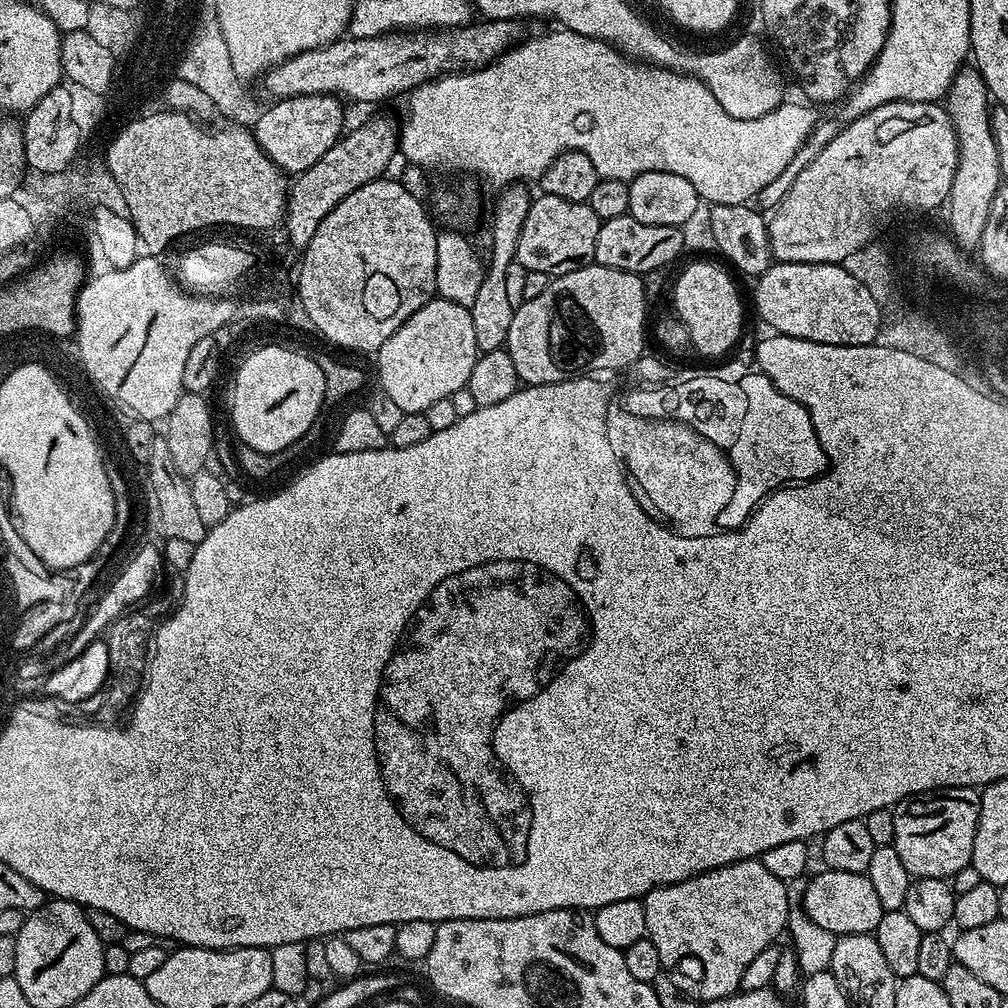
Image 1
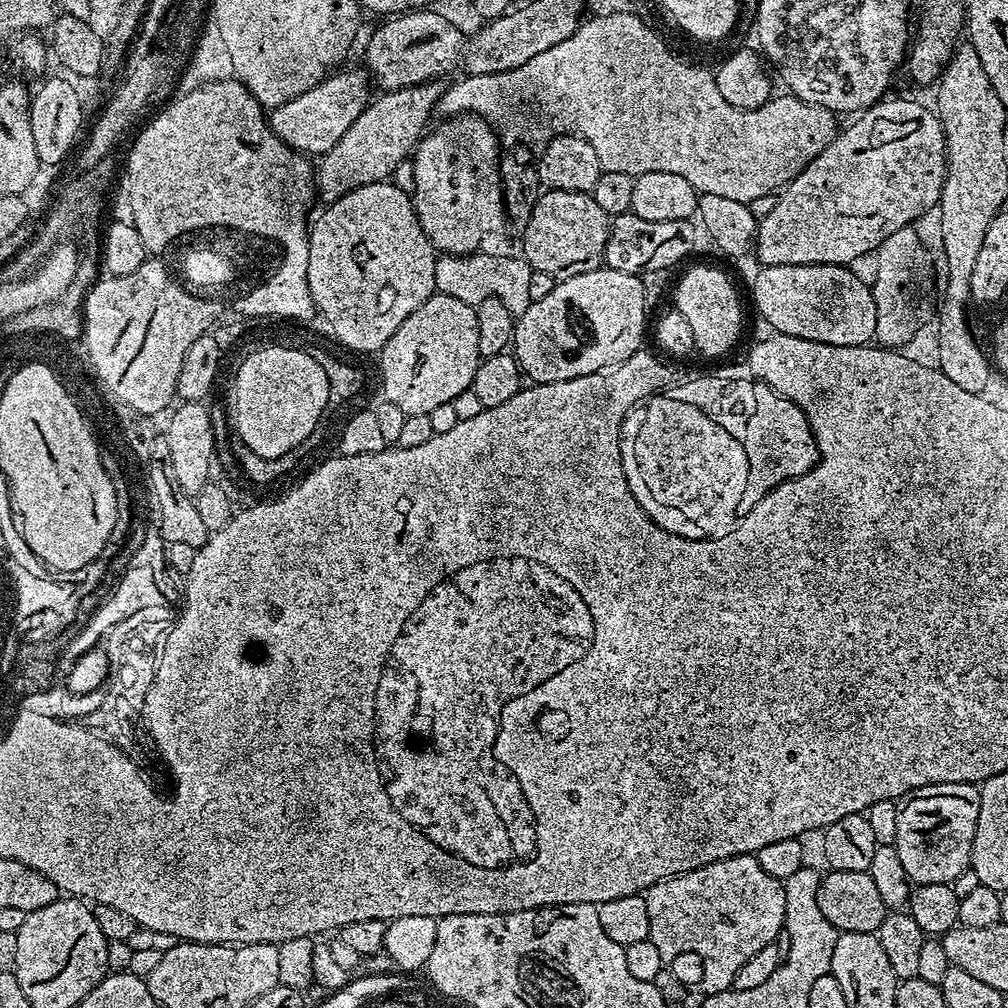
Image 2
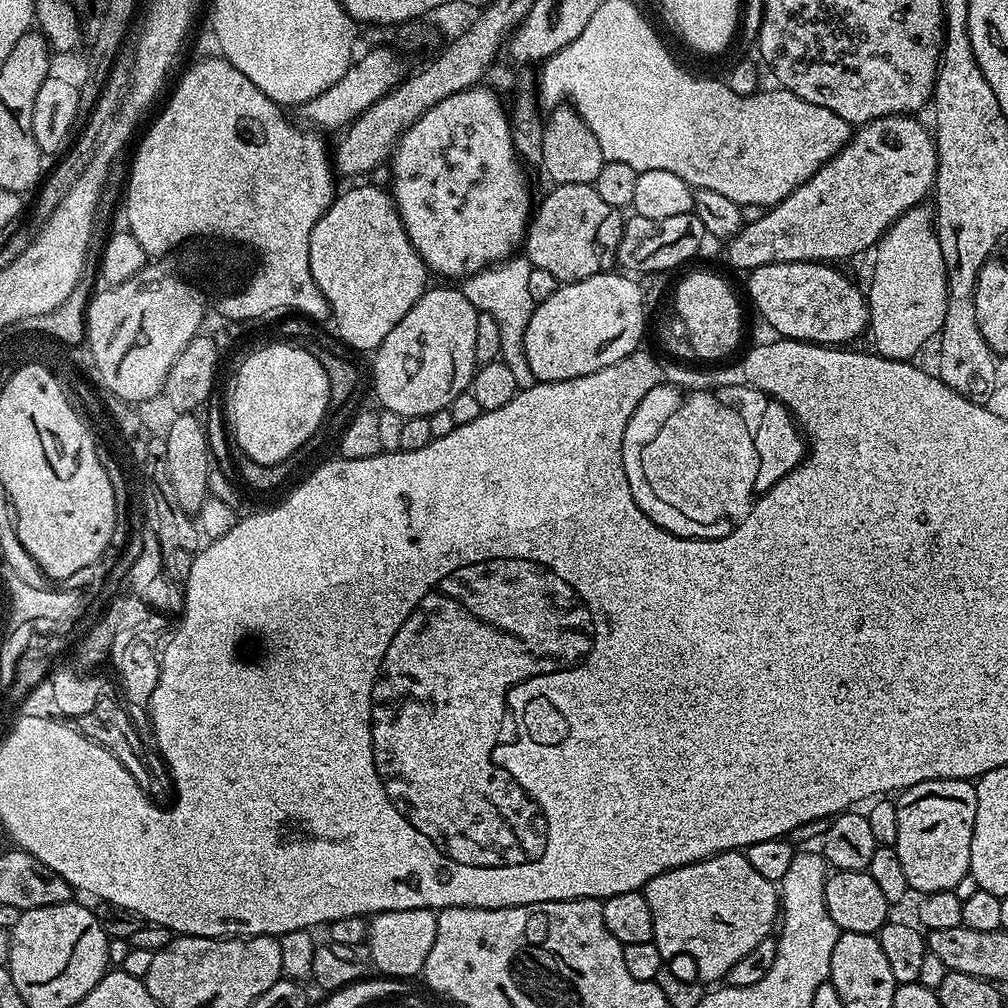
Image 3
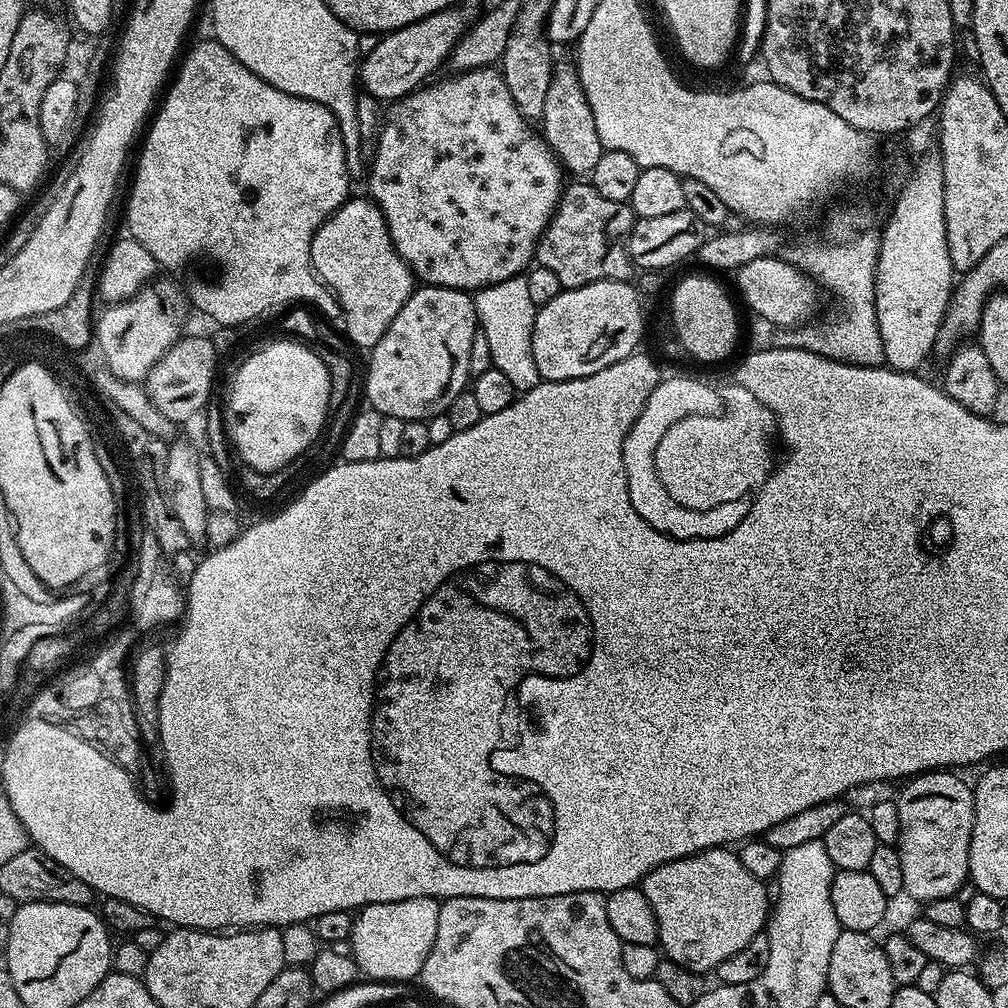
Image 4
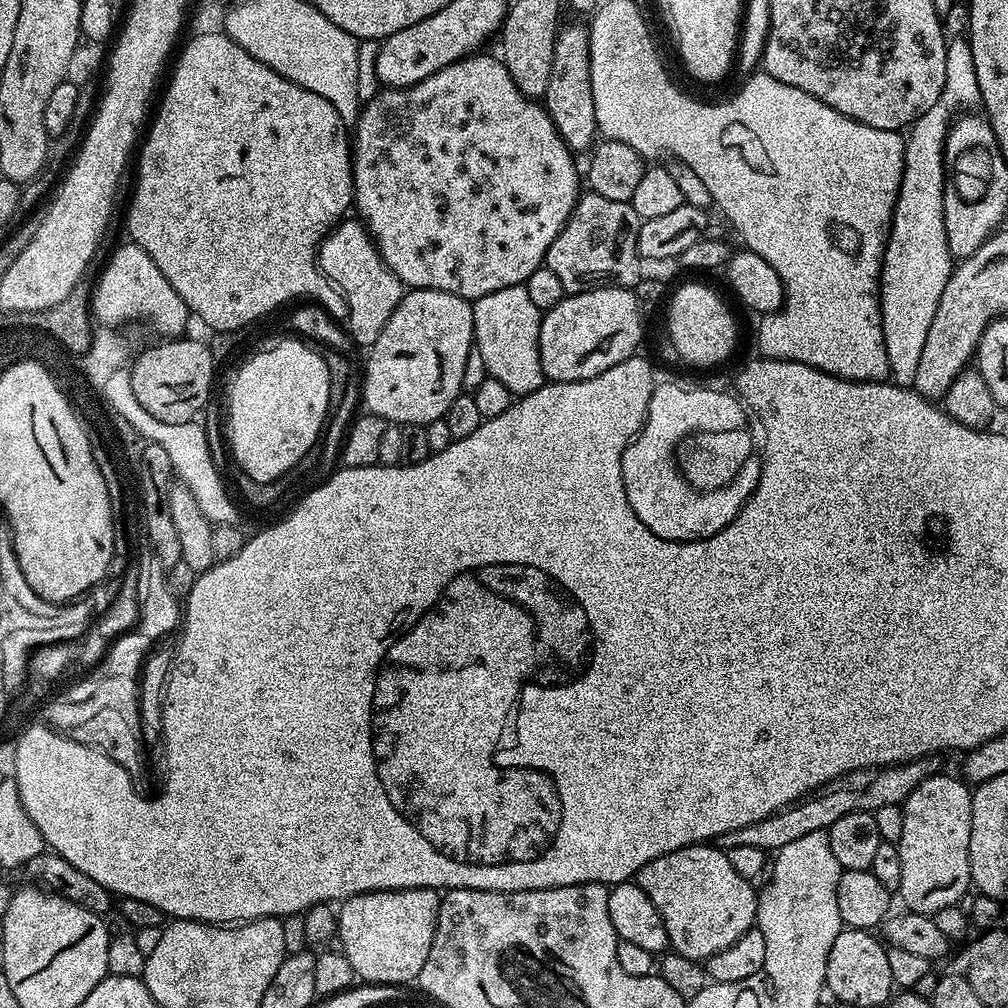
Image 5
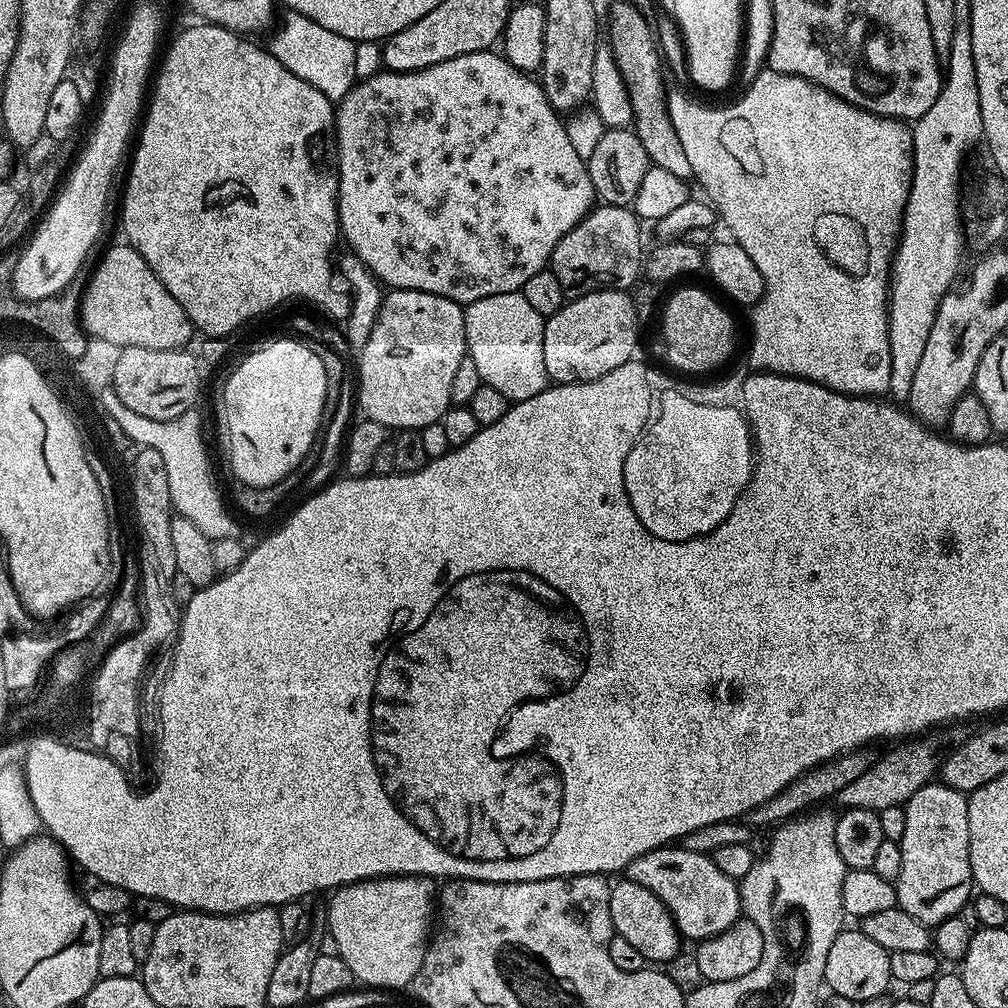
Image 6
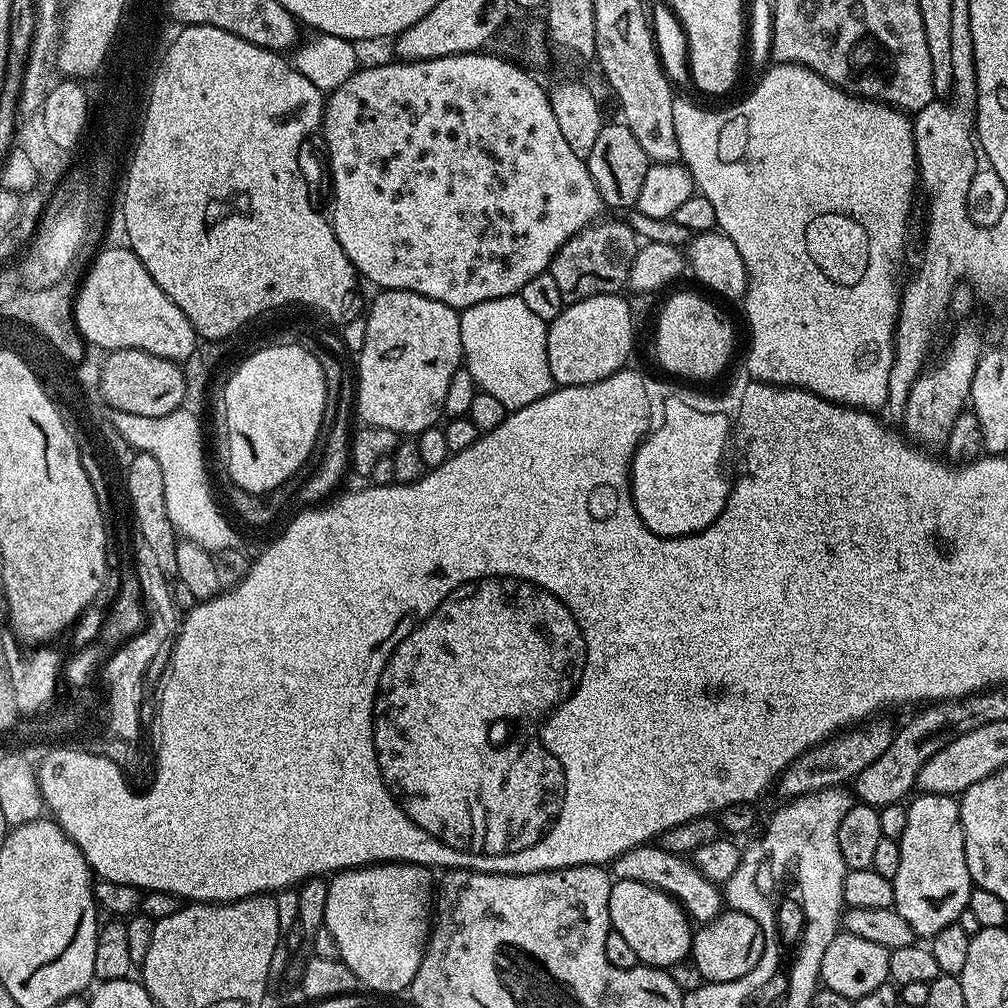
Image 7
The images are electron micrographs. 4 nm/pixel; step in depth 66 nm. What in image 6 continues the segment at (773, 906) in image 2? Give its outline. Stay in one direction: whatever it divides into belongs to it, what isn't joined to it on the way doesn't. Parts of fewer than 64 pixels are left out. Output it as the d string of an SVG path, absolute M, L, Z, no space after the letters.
M683 846L655 848L630 862L627 879L649 888L670 910L685 941L701 942L725 932L741 919L742 905L737 881L716 865L706 853L695 853Z

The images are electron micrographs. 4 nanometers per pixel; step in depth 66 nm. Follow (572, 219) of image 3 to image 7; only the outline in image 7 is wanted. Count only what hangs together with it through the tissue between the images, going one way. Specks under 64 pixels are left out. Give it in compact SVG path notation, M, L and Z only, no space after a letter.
M603 220L593 222L577 236L571 236L552 260L550 271L554 282L558 282L565 301L611 296L619 293L620 287L623 289L628 283L628 275L634 266L638 249L636 232L620 220Z

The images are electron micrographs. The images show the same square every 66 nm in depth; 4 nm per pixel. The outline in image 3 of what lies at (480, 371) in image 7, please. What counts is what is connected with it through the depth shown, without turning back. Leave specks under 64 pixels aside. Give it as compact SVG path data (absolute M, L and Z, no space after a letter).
M516 254L504 261L484 268L477 276L469 276L463 281L462 291L466 299L476 307L477 313L493 316L498 322L502 334L500 342L500 359L514 374L517 389L532 387L534 377L524 354L524 334L530 322L534 302L530 298L530 270L532 263L527 255Z

